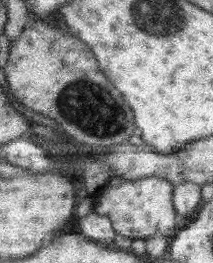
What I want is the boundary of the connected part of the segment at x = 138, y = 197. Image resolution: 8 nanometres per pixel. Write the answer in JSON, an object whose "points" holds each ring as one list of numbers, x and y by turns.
{"points":[[148,176,137,181,122,179,122,183,114,186,114,188,106,182,106,184,98,190,98,193,93,196,95,205,93,210,98,214,102,214,102,216,108,216,115,234,120,234,120,236,125,236,126,238,146,240,155,235,172,235,178,229,176,224,177,214,173,207,173,190,174,187,170,185,170,182,156,176]]}

